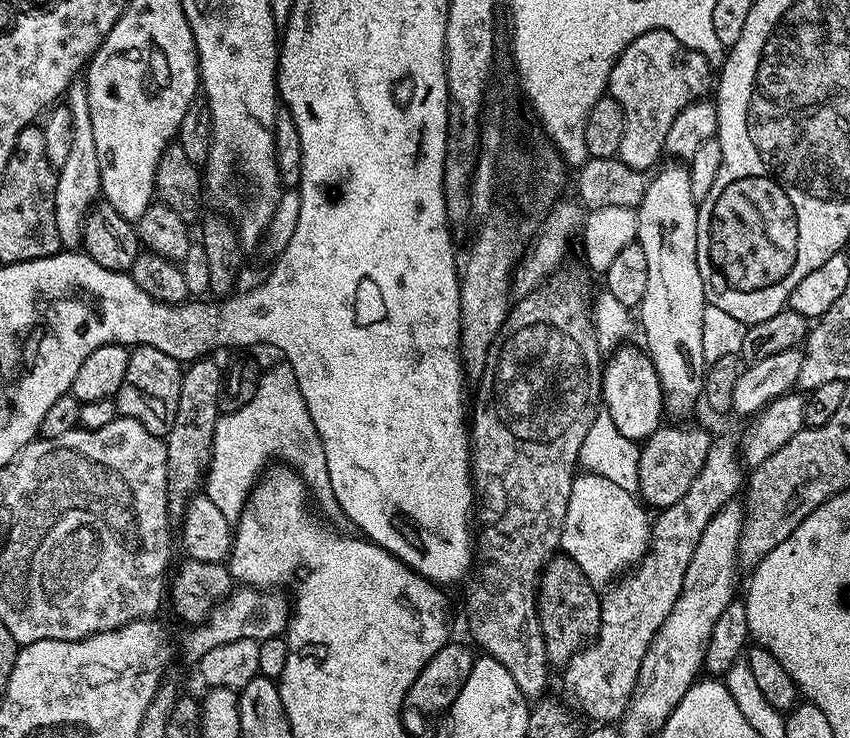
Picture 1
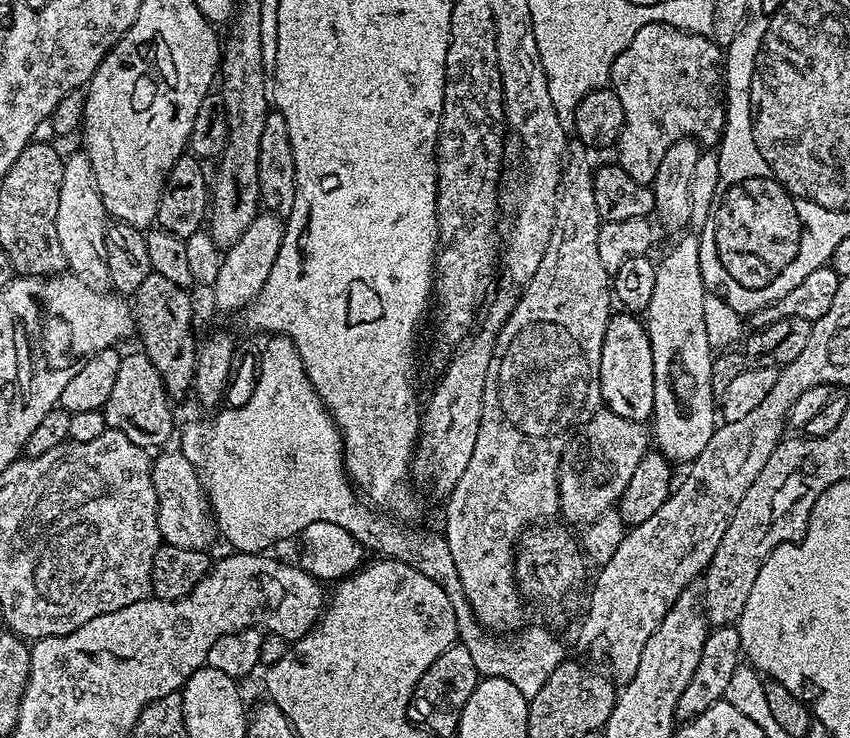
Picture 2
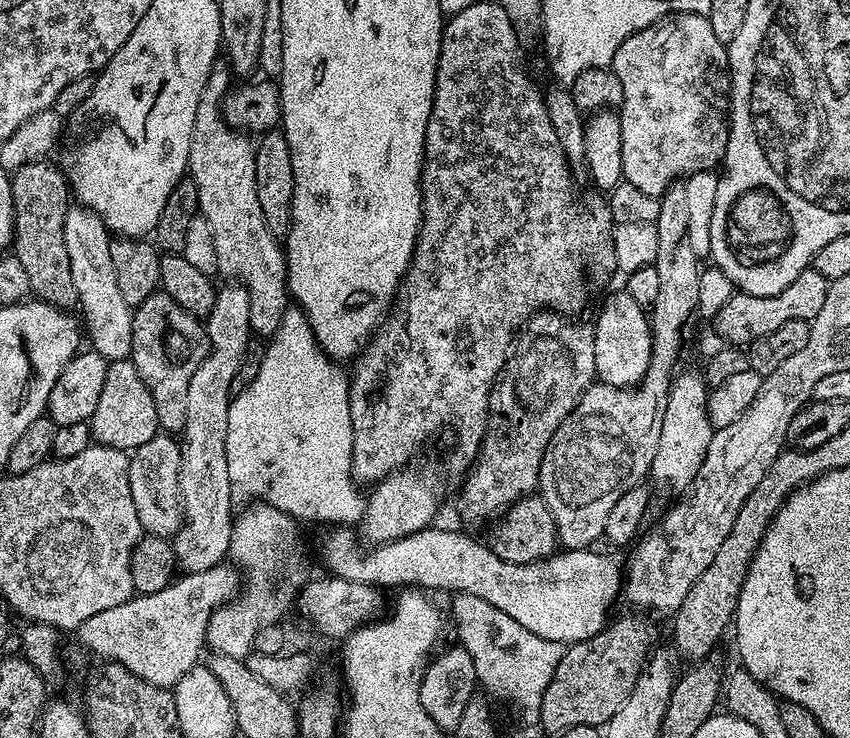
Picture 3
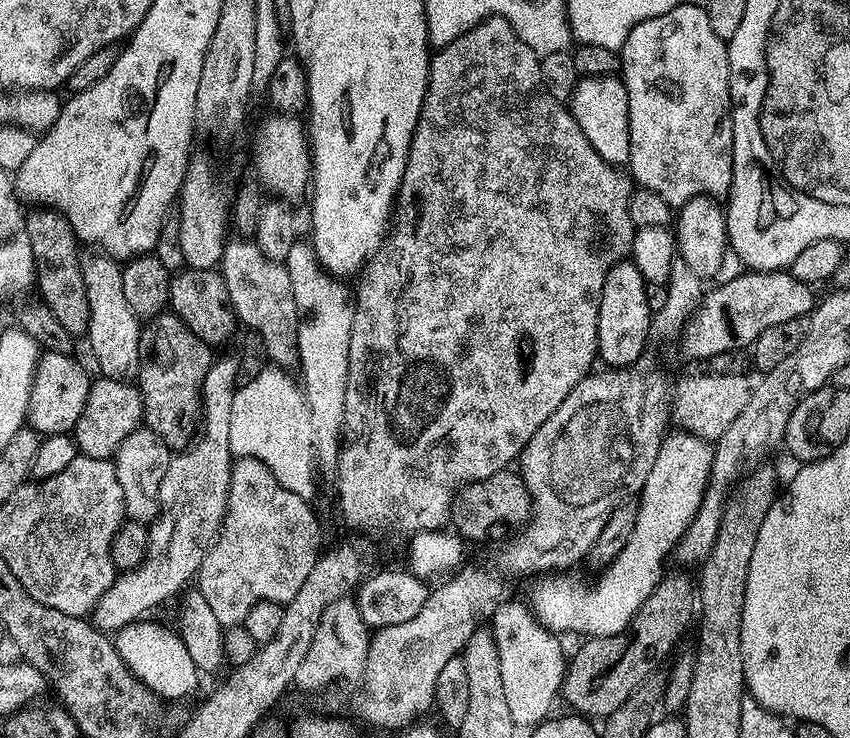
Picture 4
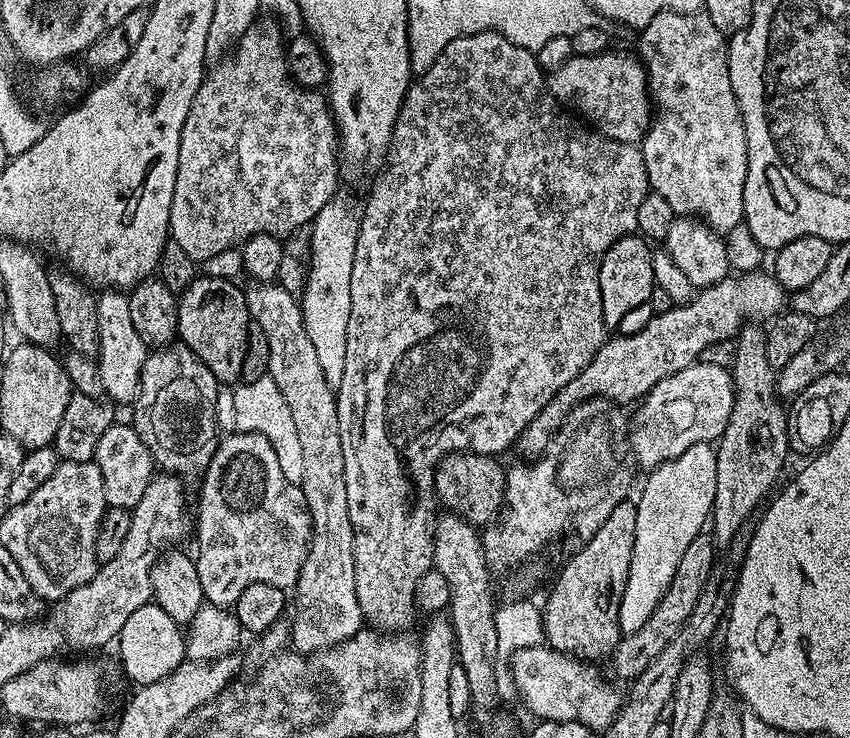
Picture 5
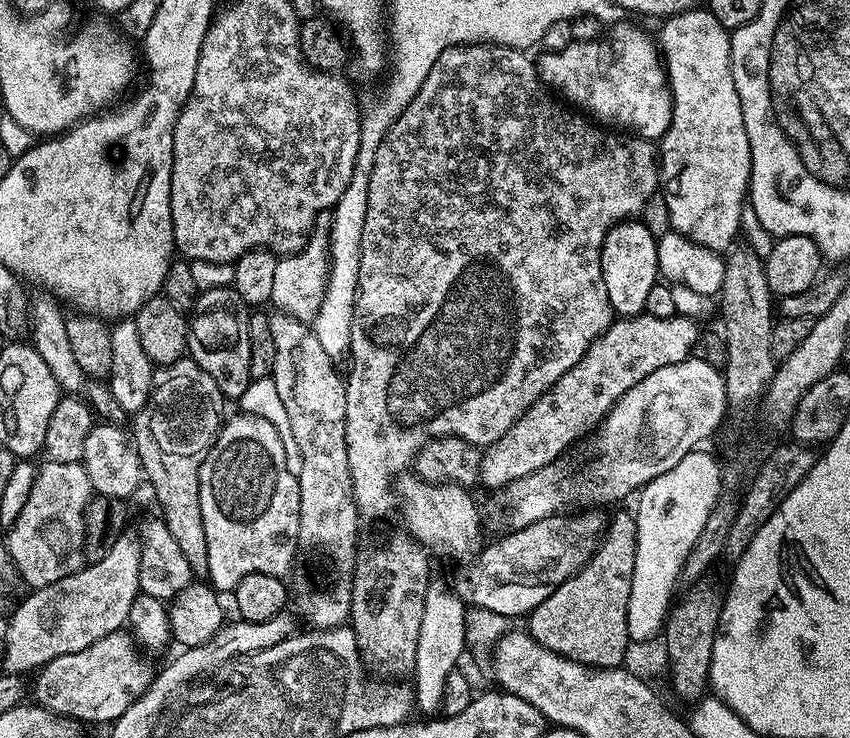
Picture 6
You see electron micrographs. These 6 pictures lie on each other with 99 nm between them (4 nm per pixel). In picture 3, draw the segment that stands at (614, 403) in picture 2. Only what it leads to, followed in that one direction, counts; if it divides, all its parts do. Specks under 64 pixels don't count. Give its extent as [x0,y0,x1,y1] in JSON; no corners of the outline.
[594,290,652,388]

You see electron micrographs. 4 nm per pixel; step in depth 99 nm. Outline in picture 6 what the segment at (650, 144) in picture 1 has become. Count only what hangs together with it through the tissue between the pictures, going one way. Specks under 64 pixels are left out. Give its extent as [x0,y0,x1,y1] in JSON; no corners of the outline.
[658,6,752,254]

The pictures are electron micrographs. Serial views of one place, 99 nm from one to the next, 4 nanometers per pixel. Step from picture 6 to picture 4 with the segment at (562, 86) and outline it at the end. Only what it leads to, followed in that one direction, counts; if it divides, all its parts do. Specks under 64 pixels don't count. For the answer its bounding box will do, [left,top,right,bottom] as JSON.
[570,75,630,166]

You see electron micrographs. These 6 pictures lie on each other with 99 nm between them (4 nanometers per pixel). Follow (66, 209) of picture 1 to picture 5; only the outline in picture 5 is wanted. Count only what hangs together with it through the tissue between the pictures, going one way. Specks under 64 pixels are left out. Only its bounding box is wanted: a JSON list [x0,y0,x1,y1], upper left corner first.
[96,291,150,406]

